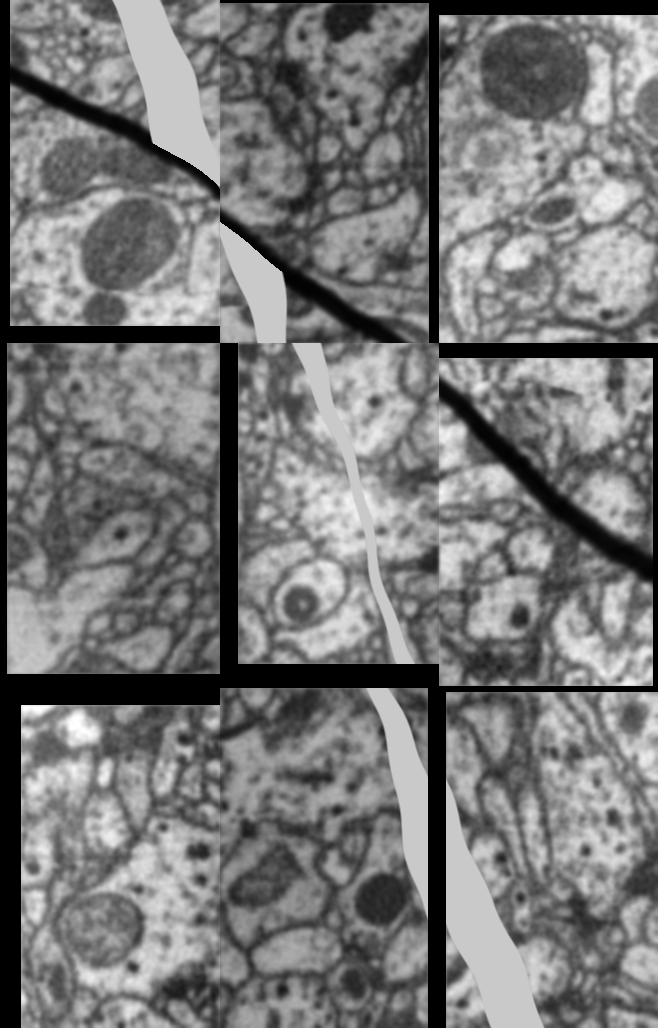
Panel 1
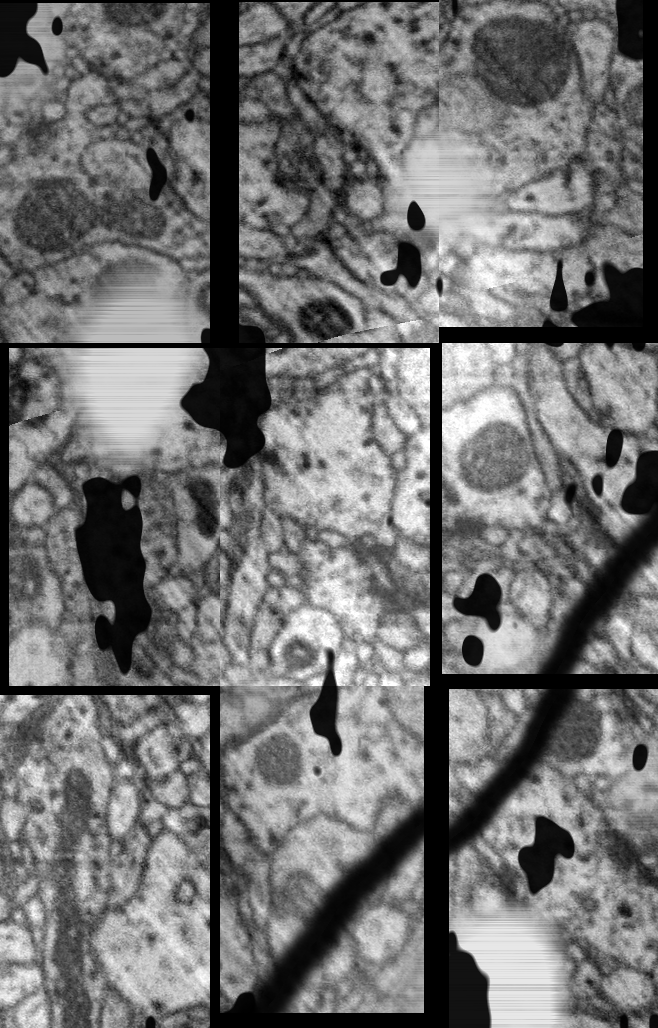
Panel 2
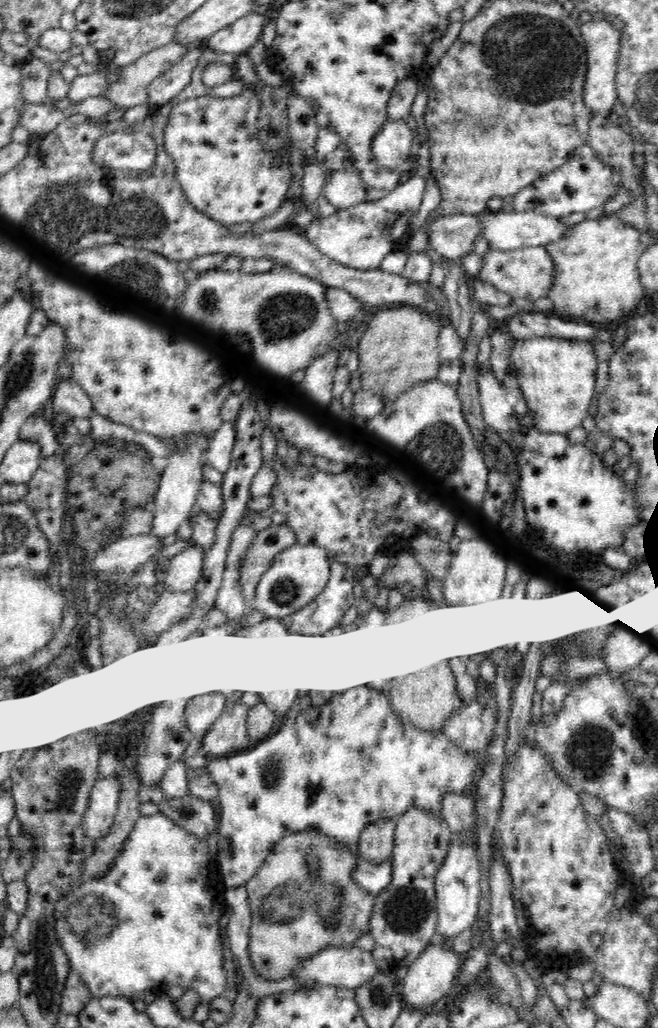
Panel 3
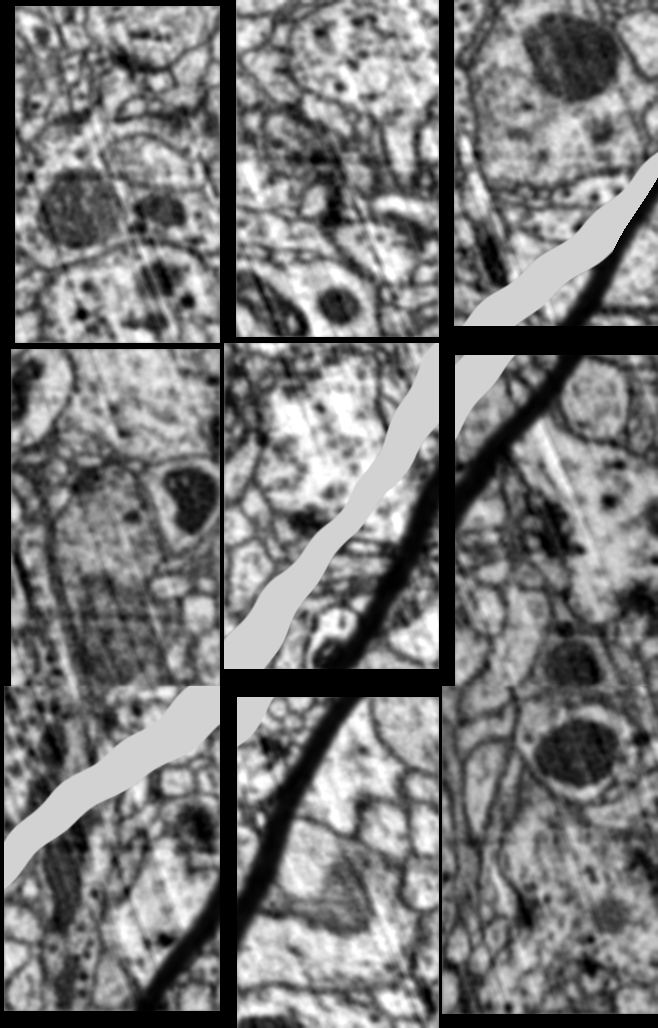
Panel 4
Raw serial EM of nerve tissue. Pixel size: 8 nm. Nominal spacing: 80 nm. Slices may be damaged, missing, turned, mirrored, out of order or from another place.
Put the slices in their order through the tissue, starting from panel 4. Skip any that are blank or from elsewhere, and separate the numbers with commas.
4, 2, 3, 1

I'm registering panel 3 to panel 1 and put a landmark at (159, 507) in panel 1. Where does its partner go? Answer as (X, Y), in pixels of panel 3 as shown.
(163, 483)

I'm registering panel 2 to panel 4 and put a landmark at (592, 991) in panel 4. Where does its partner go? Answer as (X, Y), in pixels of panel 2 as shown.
(594, 986)

